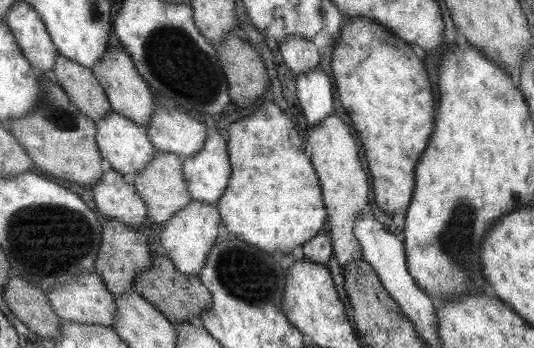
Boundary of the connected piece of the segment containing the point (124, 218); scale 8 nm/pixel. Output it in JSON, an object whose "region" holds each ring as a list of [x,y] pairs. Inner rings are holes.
{"region":[[[111,167],[105,169],[91,189],[96,209],[104,219],[113,218],[137,227],[143,224],[148,216],[148,211],[145,210],[135,187]]]}

